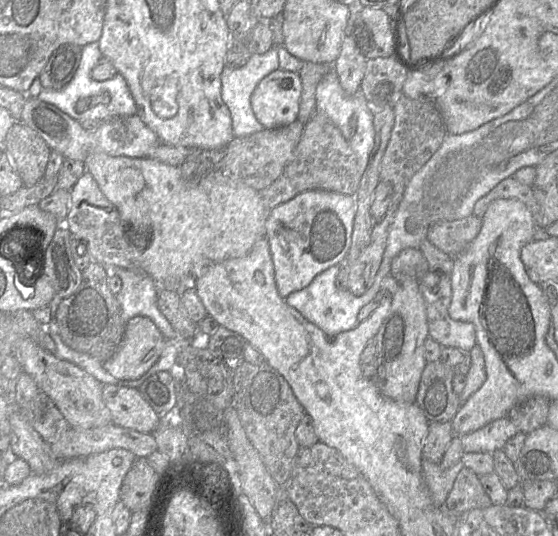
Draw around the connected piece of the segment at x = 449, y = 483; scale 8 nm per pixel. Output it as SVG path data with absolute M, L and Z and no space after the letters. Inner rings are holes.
M422 459L423 477L436 506L444 507L456 477L464 467L459 461L449 469L442 469L440 464Z

